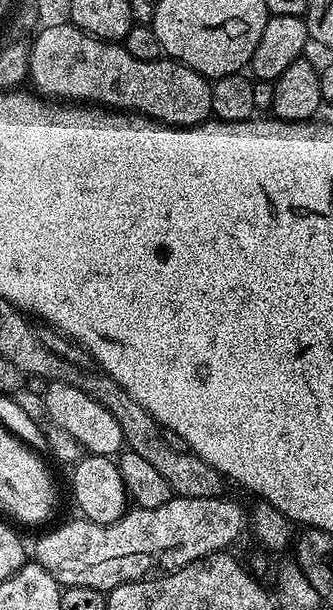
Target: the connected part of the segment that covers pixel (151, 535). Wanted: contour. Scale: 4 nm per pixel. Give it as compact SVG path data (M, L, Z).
M220 495L217 497L206 497L205 499L193 499L192 497L176 497L172 496L171 499L167 500L165 503L157 508L132 508L127 510L123 514L121 519L115 520L111 524L103 525L93 523L84 517L76 517L77 519L69 521L53 531L45 534L43 537L39 538L34 549L33 545L33 557L36 564L44 566L47 571L53 576L53 579L58 581L62 588L71 588L73 586L77 587L93 587L94 590L101 590L103 592L111 592L116 587L124 585L126 582L142 580L146 578L149 574L156 571L174 571L180 569L183 566L187 566L193 561L199 561L205 555L213 555L214 553L222 553L224 551L230 550L231 544L238 539L243 533L243 528L248 528L249 525L249 513L242 509L233 498L227 497L228 495Z

